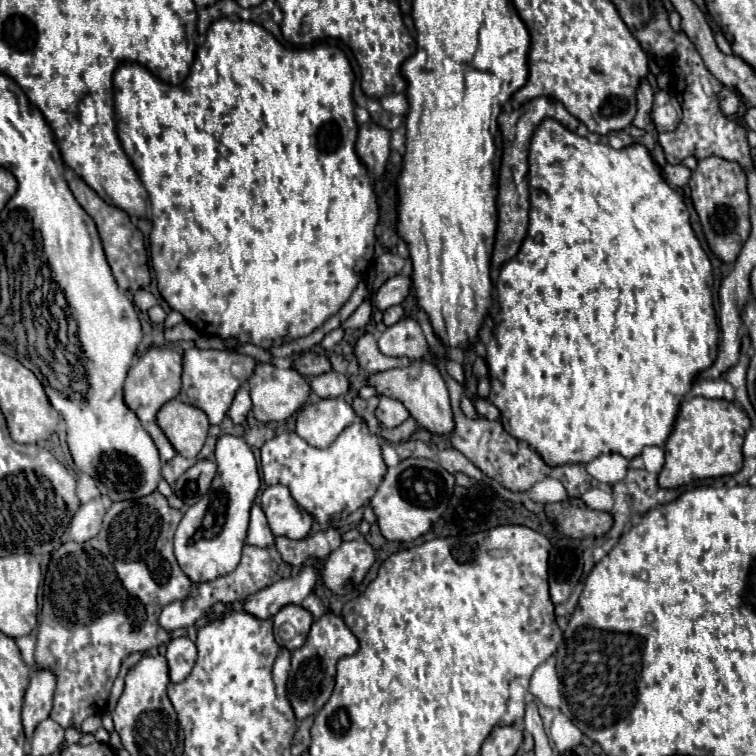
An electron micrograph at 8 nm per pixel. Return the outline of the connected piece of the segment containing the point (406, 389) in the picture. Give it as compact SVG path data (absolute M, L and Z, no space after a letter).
M430 358L410 360L410 364L406 368L392 368L386 372L372 374L368 382L376 388L378 394L388 394L388 396L400 400L410 410L410 416L424 430L428 430L432 434L450 434L452 432L454 418L452 418L452 410L450 410L448 390L446 390L442 374L438 372L436 364Z

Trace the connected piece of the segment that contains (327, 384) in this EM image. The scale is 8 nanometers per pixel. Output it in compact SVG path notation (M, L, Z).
M332 370L332 372L320 374L316 378L310 378L310 388L320 398L338 398L338 396L348 392L350 382L344 374Z

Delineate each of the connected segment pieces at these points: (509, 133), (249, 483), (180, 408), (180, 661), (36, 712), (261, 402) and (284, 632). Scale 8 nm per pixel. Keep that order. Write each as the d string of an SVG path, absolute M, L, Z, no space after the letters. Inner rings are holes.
M534 98L528 104L520 106L518 110L512 112L502 112L498 116L498 126L502 132L502 144L504 144L504 154L502 154L502 168L498 172L498 230L496 230L496 244L494 244L494 254L492 254L492 266L500 268L504 262L512 260L518 252L518 248L522 246L524 238L526 238L526 230L528 230L528 208L530 208L530 200L528 200L528 146L530 146L530 136L534 132L534 128L540 124L540 120L544 118L556 118L560 120L560 124L564 124L568 130L576 130L580 120L576 120L566 108L564 104L560 104L554 98Z
M230 434L220 436L218 442L216 442L214 456L216 456L216 468L218 468L220 484L212 484L210 492L206 492L194 506L190 506L186 510L186 514L182 516L182 520L178 524L178 530L174 534L174 554L178 558L178 564L180 564L182 572L196 584L214 580L216 576L224 576L224 574L232 572L238 566L240 552L242 552L242 546L244 546L244 540L246 540L250 506L252 506L252 502L254 502L254 498L258 494L258 488L260 488L258 466L256 466L252 450L244 442L244 438L230 436Z
M176 398L160 408L156 422L174 450L184 458L198 456L210 428L208 418L200 408L184 404Z
M188 636L172 638L166 650L166 660L170 668L170 680L172 682L186 680L196 662L196 644Z
M40 670L32 674L30 686L24 696L24 706L22 706L22 726L26 732L26 740L32 738L36 724L48 718L52 710L54 688L56 688L56 678L50 670Z
M258 364L258 382L250 382L252 412L258 422L280 422L288 420L298 412L310 398L308 380L294 368L276 368L274 364Z
M294 604L284 606L274 616L276 642L288 650L300 648L300 644L304 644L308 636L308 628L312 626L312 622L314 622L312 614L306 612L302 606L294 606ZM288 626L290 626L290 634L288 634Z

